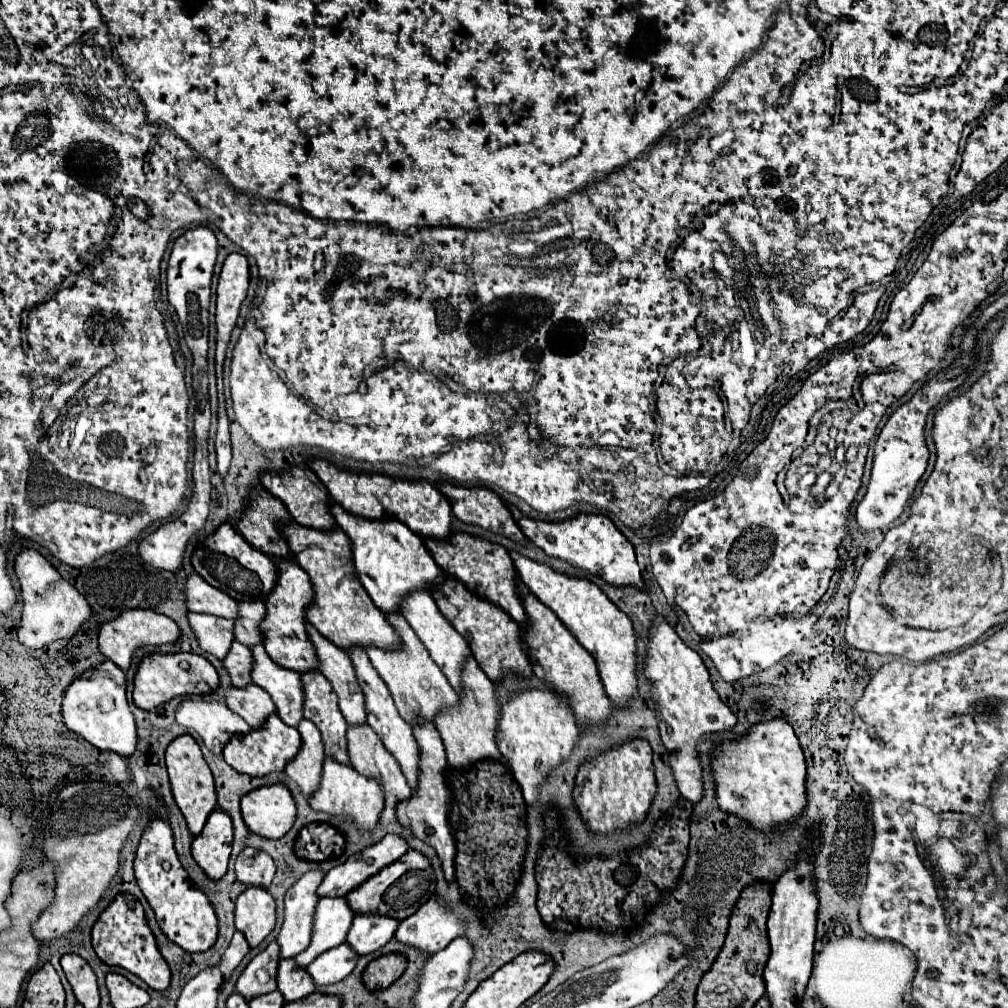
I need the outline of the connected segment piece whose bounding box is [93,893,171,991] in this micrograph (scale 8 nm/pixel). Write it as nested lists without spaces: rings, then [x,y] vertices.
[[[119,893],[111,901],[111,905],[99,915],[99,919],[93,925],[93,949],[103,963],[123,967],[123,969],[135,973],[137,977],[141,977],[151,989],[163,991],[169,987],[169,979],[171,979],[169,965],[157,949],[155,937],[147,925],[145,913],[143,913],[143,905],[137,903],[135,909],[129,909],[127,907],[129,899],[131,899],[129,893]]]

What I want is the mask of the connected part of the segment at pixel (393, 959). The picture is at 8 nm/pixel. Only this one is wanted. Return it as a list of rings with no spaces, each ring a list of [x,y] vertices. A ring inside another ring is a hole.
[[[401,953],[381,955],[375,961],[371,961],[369,967],[365,969],[363,983],[371,991],[385,989],[393,981],[397,981],[397,977],[401,977],[401,973],[405,971],[405,965],[407,965],[407,961],[405,961],[405,955],[401,955]]]

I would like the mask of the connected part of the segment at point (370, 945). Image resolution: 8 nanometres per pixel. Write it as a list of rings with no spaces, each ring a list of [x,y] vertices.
[[[355,917],[347,935],[347,943],[359,955],[373,953],[391,941],[397,925],[399,921],[393,921],[393,917]]]

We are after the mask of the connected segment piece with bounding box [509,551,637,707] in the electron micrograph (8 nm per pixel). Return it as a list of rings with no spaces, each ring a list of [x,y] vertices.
[[[509,551],[515,571],[519,579],[529,587],[529,591],[541,599],[561,621],[563,625],[577,637],[577,641],[595,657],[601,683],[605,693],[613,703],[627,705],[627,701],[637,693],[637,677],[635,677],[635,635],[633,625],[625,613],[621,613],[609,597],[591,581],[569,577],[545,563],[537,563],[519,555],[517,551]]]

